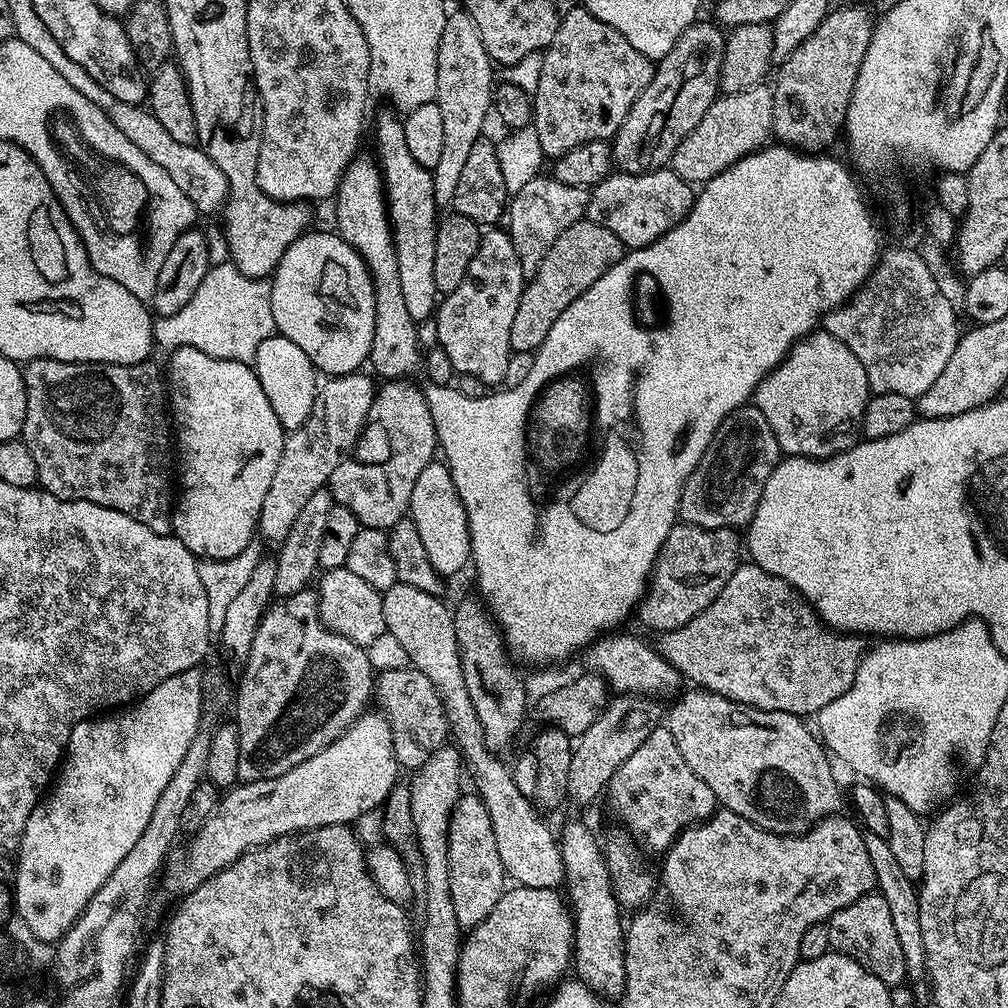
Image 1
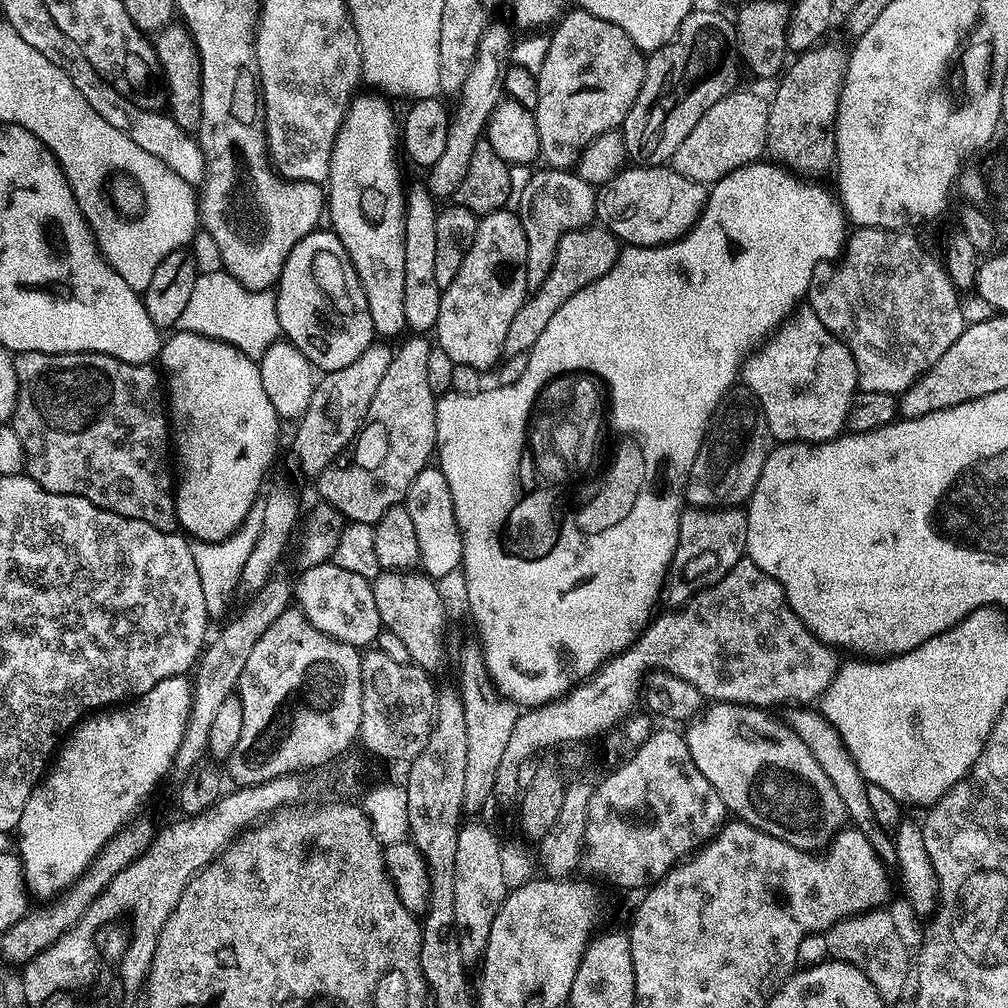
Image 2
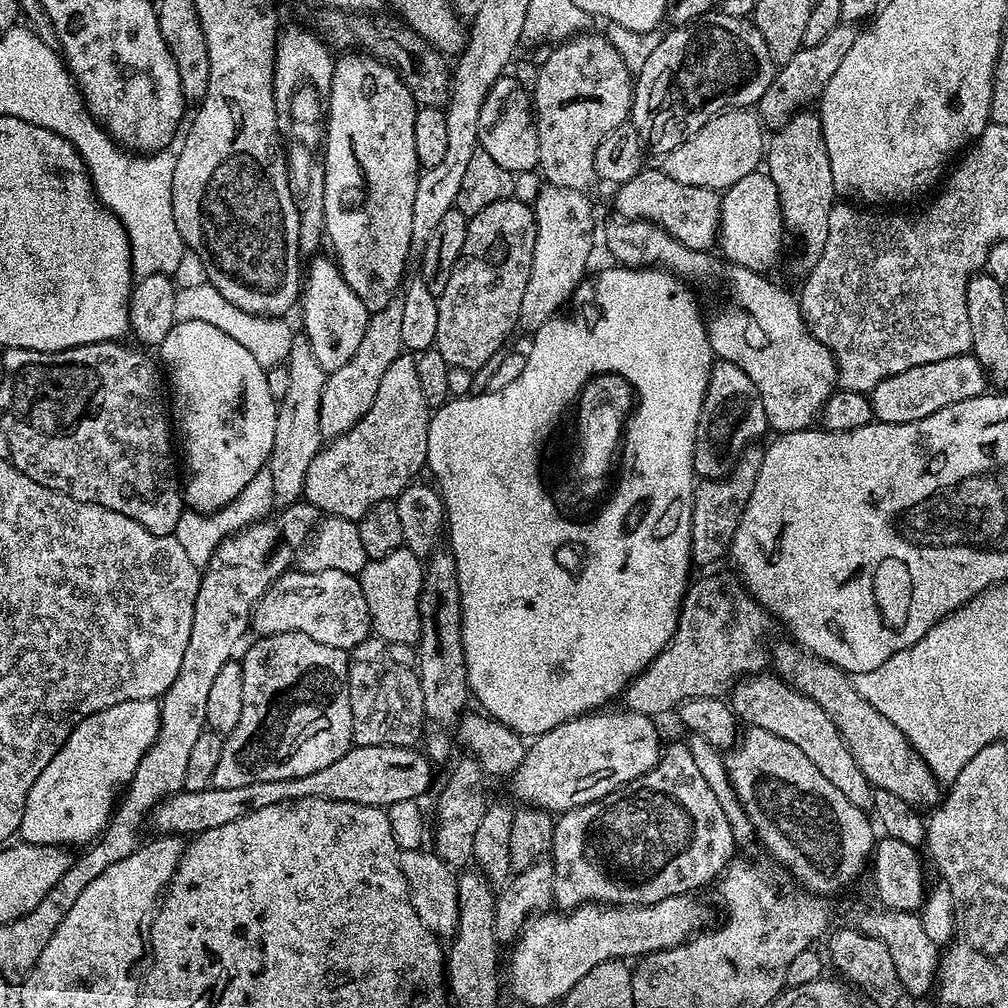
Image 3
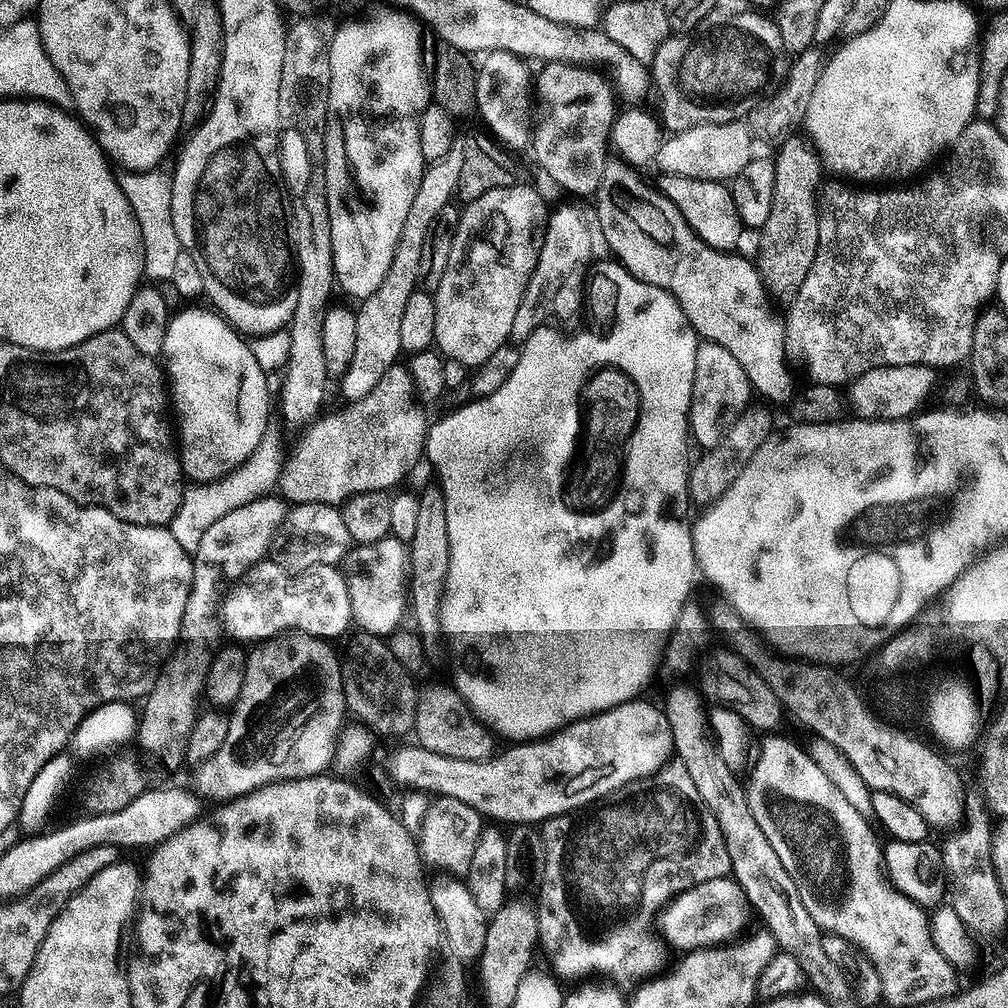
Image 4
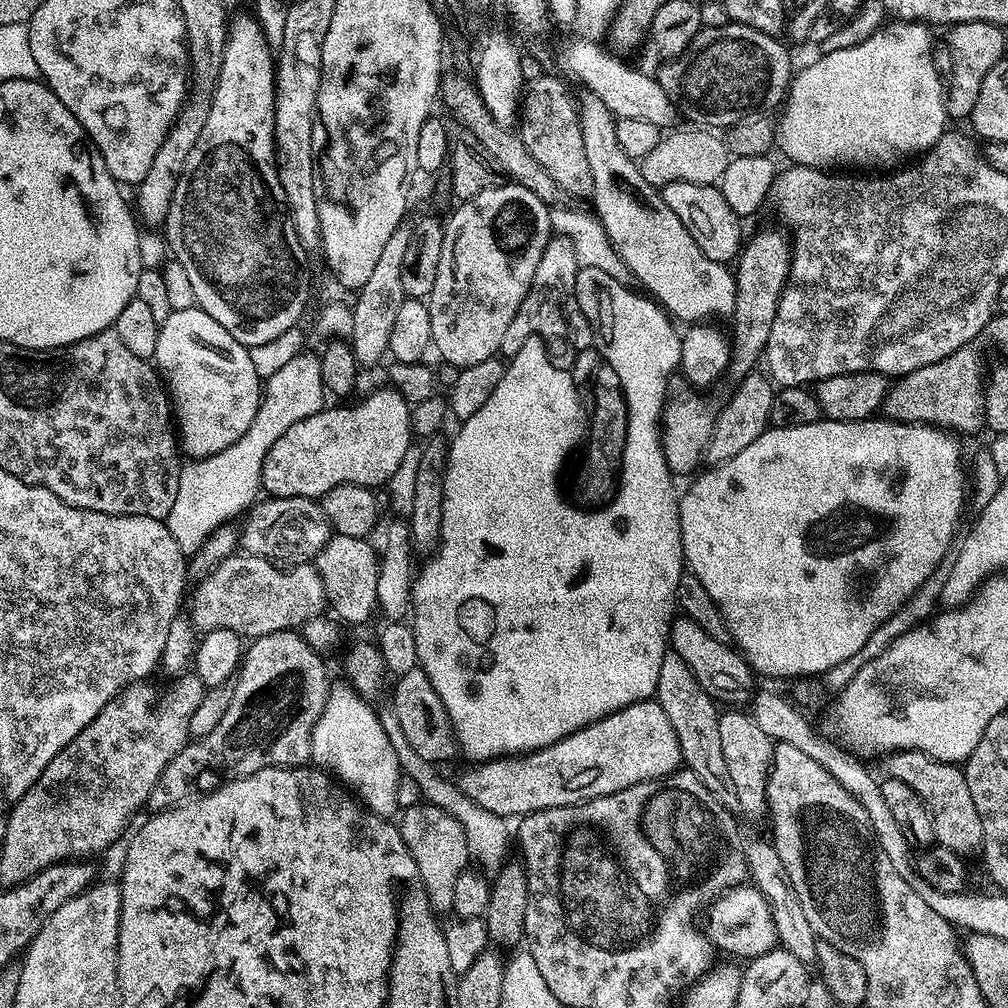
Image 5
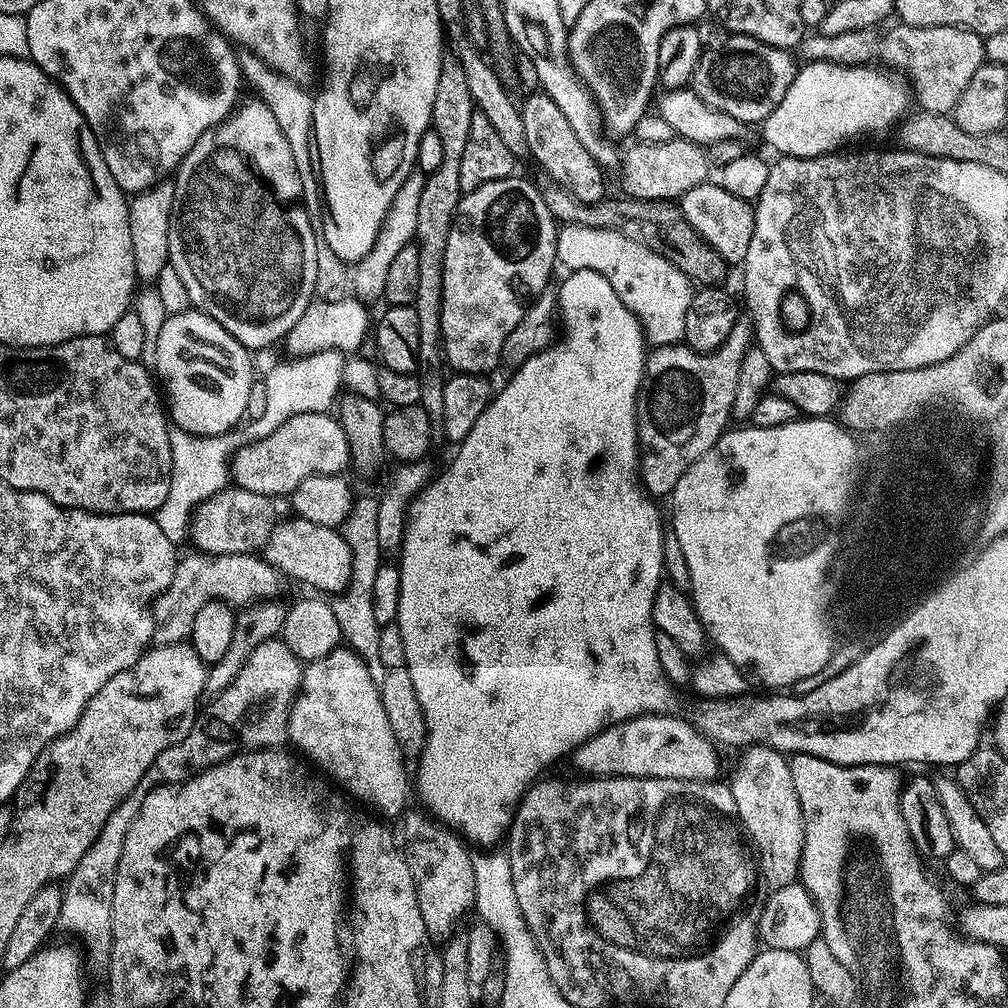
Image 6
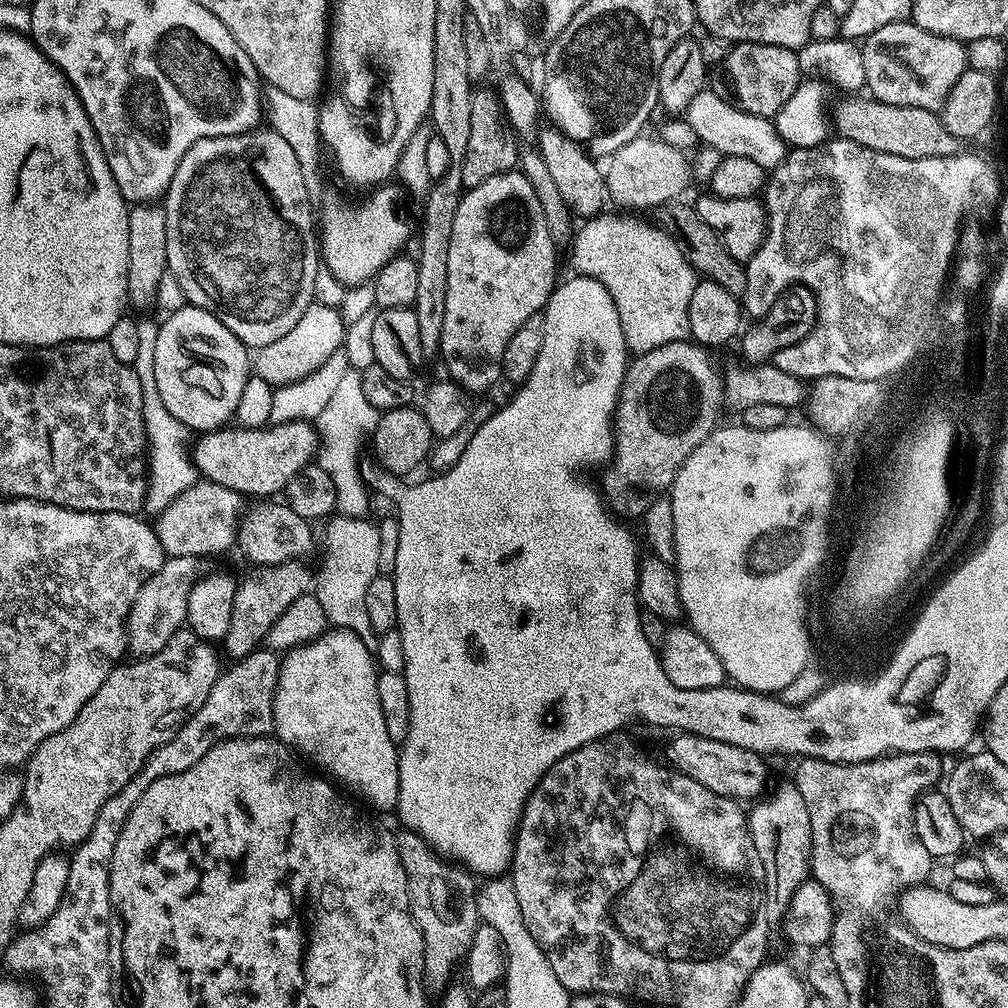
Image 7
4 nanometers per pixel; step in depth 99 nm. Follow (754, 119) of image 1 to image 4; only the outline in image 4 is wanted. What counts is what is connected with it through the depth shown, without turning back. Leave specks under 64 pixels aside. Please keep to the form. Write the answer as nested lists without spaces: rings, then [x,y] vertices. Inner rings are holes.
[[[743,119],[725,124],[706,124],[672,132],[658,150],[654,164],[665,176],[730,182],[754,159],[754,142]]]

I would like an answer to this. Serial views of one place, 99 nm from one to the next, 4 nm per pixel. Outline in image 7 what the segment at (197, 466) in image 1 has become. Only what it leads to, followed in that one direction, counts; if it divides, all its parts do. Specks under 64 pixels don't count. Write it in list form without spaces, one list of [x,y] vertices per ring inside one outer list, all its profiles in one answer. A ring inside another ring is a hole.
[[[185,306],[177,312],[167,313],[163,317],[160,329],[158,330],[158,343],[154,346],[154,382],[158,386],[158,394],[162,398],[162,402],[166,406],[166,410],[170,410],[170,414],[174,414],[174,418],[178,418],[178,422],[182,422],[193,433],[203,434],[211,432],[215,429],[225,427],[235,417],[236,407],[238,406],[238,398],[242,394],[242,386],[246,386],[250,375],[250,352],[239,338],[228,327],[218,319],[214,314],[210,314],[201,308],[193,308]]]

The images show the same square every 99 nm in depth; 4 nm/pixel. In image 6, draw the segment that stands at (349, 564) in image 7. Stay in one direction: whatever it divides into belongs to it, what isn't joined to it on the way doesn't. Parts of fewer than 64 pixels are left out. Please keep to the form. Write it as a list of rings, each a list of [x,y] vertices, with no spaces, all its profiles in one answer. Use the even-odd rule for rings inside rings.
[[[373,494],[373,496],[362,497],[359,495],[353,503],[351,514],[342,526],[344,537],[353,552],[353,583],[331,601],[334,614],[340,624],[343,641],[357,656],[363,658],[370,673],[370,680],[376,687],[384,684],[388,673],[378,653],[382,625],[377,622],[373,606],[374,579],[384,556],[378,544],[379,502],[379,497]]]

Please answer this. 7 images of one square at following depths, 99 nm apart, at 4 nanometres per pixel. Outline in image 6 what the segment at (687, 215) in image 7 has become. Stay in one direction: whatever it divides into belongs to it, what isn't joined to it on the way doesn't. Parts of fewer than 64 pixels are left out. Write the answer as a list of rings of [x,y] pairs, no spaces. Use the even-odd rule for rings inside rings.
[[[543,174],[537,175],[534,183],[540,189],[542,202],[546,202],[546,210],[561,225],[577,224],[578,226],[594,226],[594,230],[614,230],[631,240],[639,240],[654,249],[658,254],[666,257],[671,264],[682,274],[686,274],[693,285],[696,286],[720,286],[728,276],[730,265],[727,260],[709,246],[698,232],[686,222],[686,218],[680,213],[679,207],[670,200],[611,200],[605,198],[598,202],[582,202],[566,190],[554,178]]]

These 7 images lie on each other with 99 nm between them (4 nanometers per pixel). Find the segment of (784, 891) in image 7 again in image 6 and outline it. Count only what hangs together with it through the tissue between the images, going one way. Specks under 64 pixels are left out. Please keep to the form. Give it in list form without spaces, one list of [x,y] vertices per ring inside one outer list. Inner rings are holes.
[[[764,744],[745,747],[740,753],[730,787],[744,831],[756,850],[758,871],[764,876],[764,883],[769,889],[790,886],[797,883],[800,874],[804,819],[794,790],[794,778],[790,774],[789,757]]]

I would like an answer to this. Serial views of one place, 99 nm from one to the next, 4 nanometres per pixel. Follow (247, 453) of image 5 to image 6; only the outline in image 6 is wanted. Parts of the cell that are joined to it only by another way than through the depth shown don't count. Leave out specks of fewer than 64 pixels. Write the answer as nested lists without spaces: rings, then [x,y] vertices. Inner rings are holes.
[[[247,422],[217,436],[195,436],[189,432],[183,432],[181,428],[173,427],[171,429],[172,481],[170,482],[170,494],[166,494],[166,502],[162,502],[162,506],[154,513],[154,519],[158,522],[162,534],[166,534],[166,538],[170,538],[172,544],[183,545],[183,540],[187,541],[189,539],[190,529],[193,527],[194,513],[197,509],[212,496],[219,495],[220,492],[229,487],[230,465],[236,453],[248,444],[253,444],[255,440],[261,440],[266,436],[264,428],[251,428]]]

